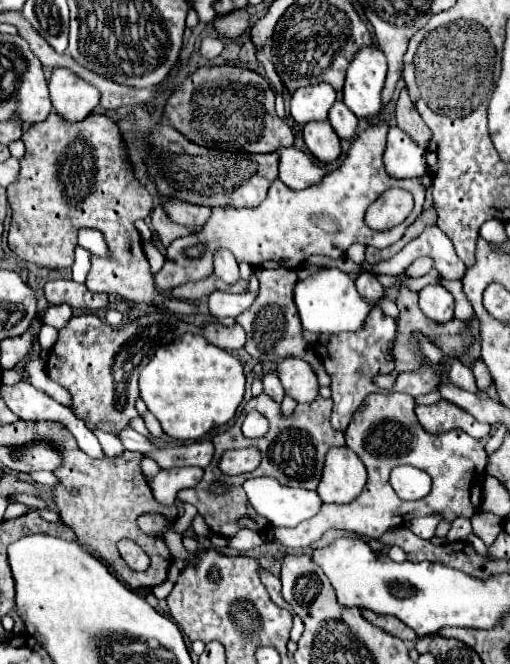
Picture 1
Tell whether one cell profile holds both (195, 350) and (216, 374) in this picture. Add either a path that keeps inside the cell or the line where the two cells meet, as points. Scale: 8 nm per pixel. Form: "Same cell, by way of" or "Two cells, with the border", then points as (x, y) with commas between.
Same cell, by way of (207, 362)

